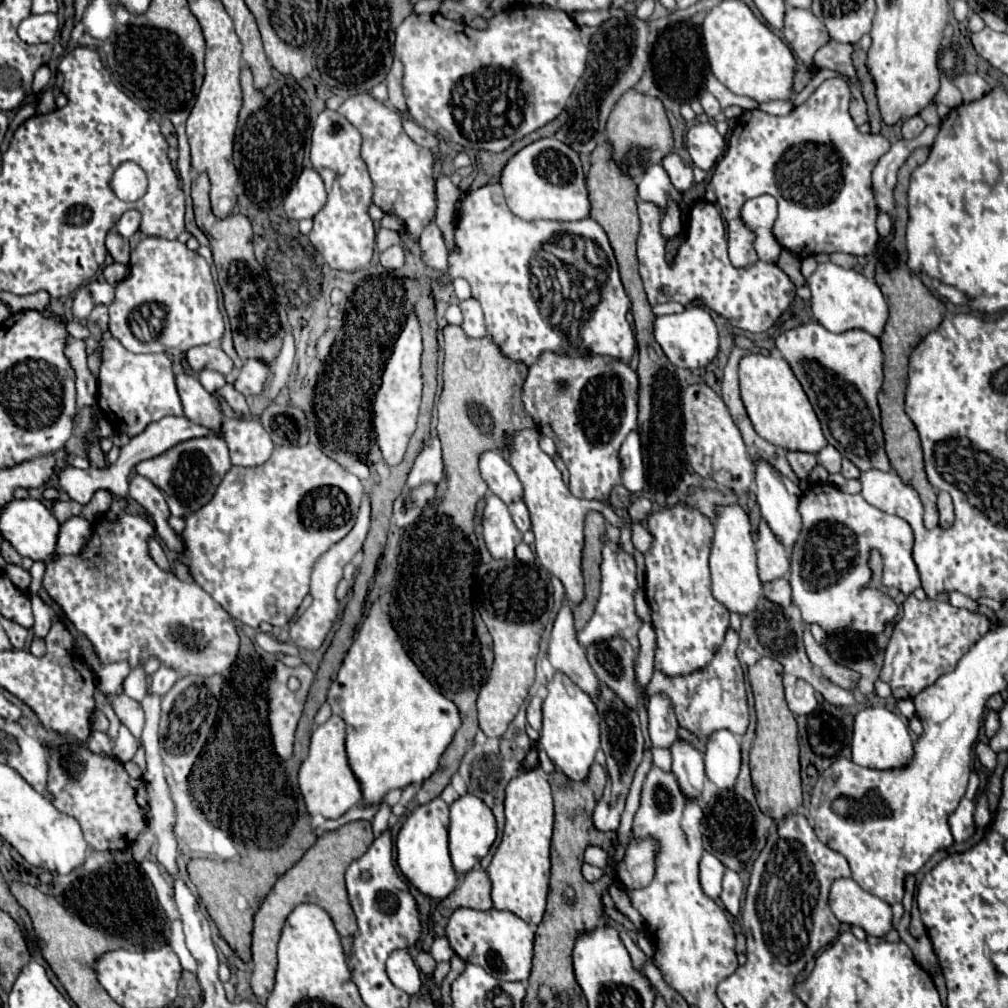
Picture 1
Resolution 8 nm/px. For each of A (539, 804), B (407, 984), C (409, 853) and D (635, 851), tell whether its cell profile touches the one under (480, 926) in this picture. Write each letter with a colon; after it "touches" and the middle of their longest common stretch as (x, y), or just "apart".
A: touches (515, 916)
B: apart
C: apart
D: apart

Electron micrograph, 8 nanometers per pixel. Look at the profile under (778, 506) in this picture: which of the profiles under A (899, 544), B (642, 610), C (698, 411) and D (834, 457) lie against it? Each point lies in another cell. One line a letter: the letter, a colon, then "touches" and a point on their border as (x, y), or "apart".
A: touches (801, 522)
B: apart
C: touches (754, 477)
D: apart

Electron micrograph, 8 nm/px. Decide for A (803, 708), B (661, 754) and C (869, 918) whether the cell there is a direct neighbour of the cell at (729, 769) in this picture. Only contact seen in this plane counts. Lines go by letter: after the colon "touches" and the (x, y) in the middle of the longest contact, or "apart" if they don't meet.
A: apart
B: apart
C: apart

